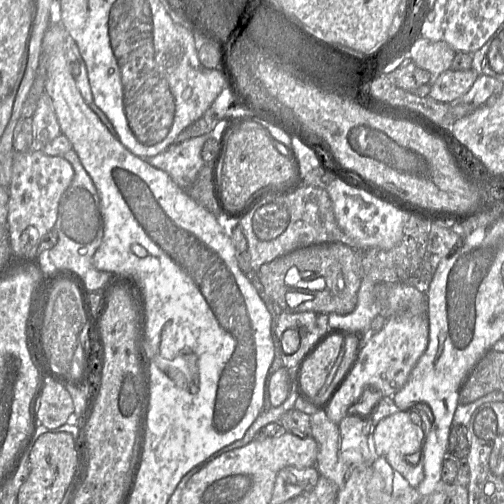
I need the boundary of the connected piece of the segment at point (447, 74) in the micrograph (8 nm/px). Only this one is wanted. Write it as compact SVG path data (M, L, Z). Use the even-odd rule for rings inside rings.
M449 69L440 74L431 86L429 97L439 102L451 102L466 94L479 74L473 70Z

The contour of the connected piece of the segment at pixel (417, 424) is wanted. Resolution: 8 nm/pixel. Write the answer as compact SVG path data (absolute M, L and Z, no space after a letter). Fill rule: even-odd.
M410 408L381 420L374 431L375 452L386 458L392 469L415 488L424 478L424 447L432 427L433 420L429 419L424 411Z

